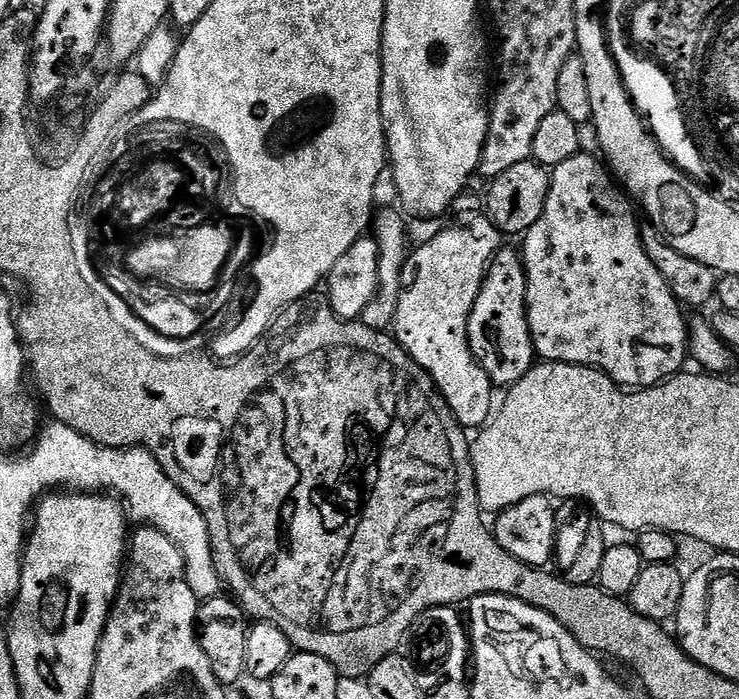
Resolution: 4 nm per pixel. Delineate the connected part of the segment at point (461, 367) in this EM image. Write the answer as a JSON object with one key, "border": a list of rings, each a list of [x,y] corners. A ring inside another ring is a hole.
{"border":[[[480,214],[477,220],[472,220],[469,224],[460,224],[457,228],[448,228],[445,232],[432,234],[428,238],[428,243],[417,247],[405,262],[406,287],[396,301],[394,335],[397,342],[410,353],[414,362],[418,362],[418,366],[422,366],[432,375],[433,382],[440,389],[440,395],[450,406],[460,427],[465,430],[483,428],[494,412],[493,382],[486,370],[482,370],[468,345],[468,316],[472,313],[472,307],[480,293],[484,275],[488,273],[488,263],[501,247],[501,232],[484,214]]]}

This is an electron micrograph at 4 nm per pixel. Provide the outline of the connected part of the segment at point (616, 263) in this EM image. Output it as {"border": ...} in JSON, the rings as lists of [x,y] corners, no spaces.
{"border":[[[579,155],[566,158],[562,166],[551,169],[550,194],[546,198],[546,206],[542,210],[542,218],[530,226],[530,230],[522,237],[522,255],[524,269],[526,270],[526,298],[528,299],[528,325],[532,335],[532,345],[536,348],[537,357],[541,361],[561,360],[567,364],[582,364],[588,368],[597,368],[607,374],[616,385],[625,386],[632,390],[641,390],[661,384],[664,380],[677,375],[681,371],[684,359],[689,359],[688,326],[689,321],[684,320],[685,309],[674,298],[666,278],[658,274],[654,262],[650,262],[650,254],[642,246],[640,237],[641,221],[636,221],[637,209],[623,196],[621,185],[614,179],[613,173],[595,155]]]}

